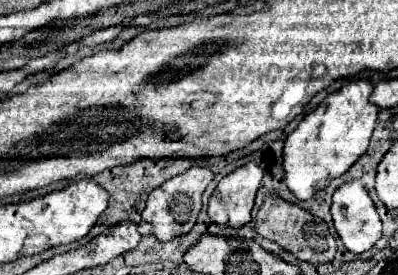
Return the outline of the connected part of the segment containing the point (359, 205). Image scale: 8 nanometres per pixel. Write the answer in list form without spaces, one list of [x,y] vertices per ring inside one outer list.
[[[358,180],[346,182],[334,192],[334,196],[332,196],[332,220],[334,220],[334,228],[336,228],[342,244],[352,254],[362,254],[362,252],[370,250],[378,242],[378,238],[382,236],[382,222],[380,222],[380,216],[376,212],[376,206],[374,206],[372,198],[368,196],[366,188]]]

